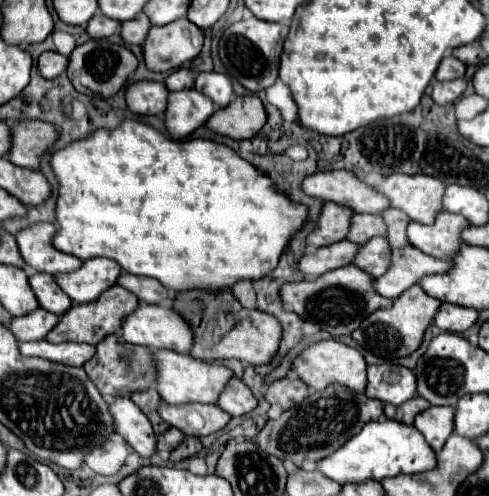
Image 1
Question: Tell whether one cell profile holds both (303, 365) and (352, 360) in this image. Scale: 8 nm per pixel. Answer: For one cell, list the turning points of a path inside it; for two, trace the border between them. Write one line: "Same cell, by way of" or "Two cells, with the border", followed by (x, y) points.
Same cell, by way of (328, 364)

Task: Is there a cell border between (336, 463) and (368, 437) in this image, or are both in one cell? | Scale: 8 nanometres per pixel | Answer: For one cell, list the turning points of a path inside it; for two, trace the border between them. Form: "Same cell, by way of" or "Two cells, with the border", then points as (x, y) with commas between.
Same cell, by way of (352, 449)

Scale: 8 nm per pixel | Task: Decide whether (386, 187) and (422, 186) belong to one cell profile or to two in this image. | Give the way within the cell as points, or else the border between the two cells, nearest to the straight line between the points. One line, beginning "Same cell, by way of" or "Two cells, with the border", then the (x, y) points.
Same cell, by way of (398, 178)

